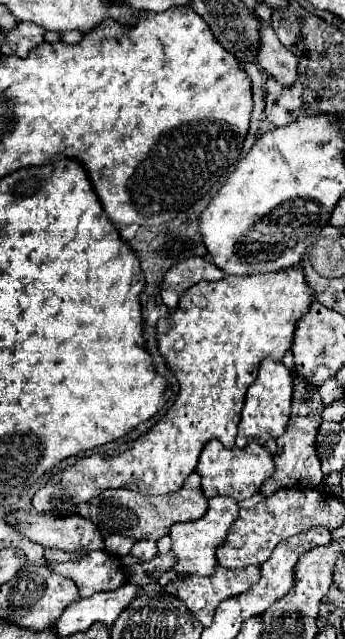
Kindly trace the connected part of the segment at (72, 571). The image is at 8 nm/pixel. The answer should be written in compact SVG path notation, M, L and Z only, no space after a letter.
M105 549L101 551L89 551L85 557L67 561L67 563L49 563L49 567L69 577L77 583L81 597L91 597L99 591L113 591L125 583L125 567L121 561L111 557Z

